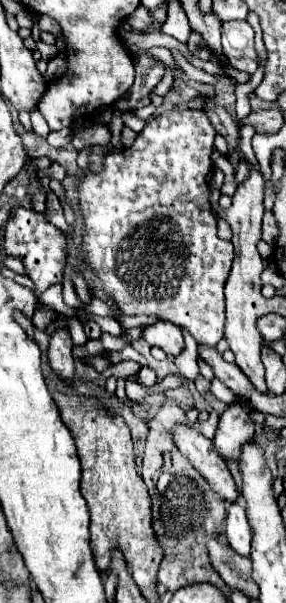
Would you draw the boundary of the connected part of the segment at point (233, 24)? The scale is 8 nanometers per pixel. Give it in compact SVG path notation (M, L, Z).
M230 20L222 24L222 52L236 70L254 74L258 66L254 30L246 20Z

